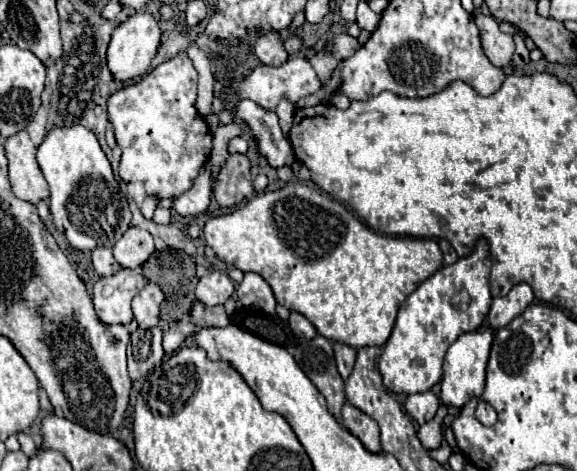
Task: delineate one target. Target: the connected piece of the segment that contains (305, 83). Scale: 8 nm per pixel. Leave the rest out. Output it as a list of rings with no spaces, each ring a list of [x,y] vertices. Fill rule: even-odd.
[[[304,23],[299,29],[299,32],[301,32],[299,35],[304,39],[299,53],[289,55],[288,62],[286,62],[284,66],[280,66],[280,68],[260,66],[260,68],[256,68],[254,72],[250,72],[250,74],[248,74],[246,78],[242,78],[242,80],[228,80],[228,82],[230,82],[230,90],[234,90],[240,98],[254,100],[258,106],[262,106],[262,108],[264,108],[264,110],[268,110],[268,112],[274,112],[274,110],[276,110],[278,100],[280,100],[282,96],[286,96],[286,98],[288,98],[288,100],[292,100],[292,102],[298,102],[300,98],[304,98],[304,96],[310,96],[310,94],[318,92],[318,90],[322,88],[322,82],[318,80],[318,76],[316,76],[314,68],[306,62],[304,56],[307,48],[315,48],[319,41],[320,44],[323,42],[320,39],[317,30],[318,27],[316,24]]]

